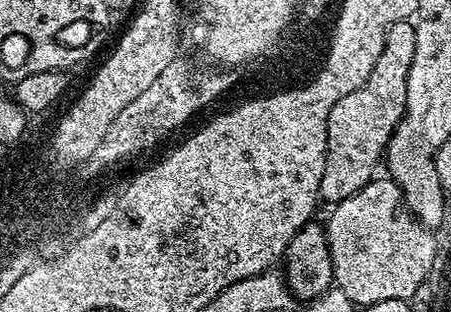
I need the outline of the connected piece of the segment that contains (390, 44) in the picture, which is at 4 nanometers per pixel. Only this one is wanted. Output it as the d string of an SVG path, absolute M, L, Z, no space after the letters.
M397 20L388 26L384 38L384 50L368 74L368 82L352 94L344 94L340 102L332 106L328 114L326 131L326 157L324 174L320 174L319 197L333 206L352 198L359 190L375 179L377 168L383 159L390 135L406 115L408 94L408 70L412 68L412 54L416 54L416 30L410 20Z

